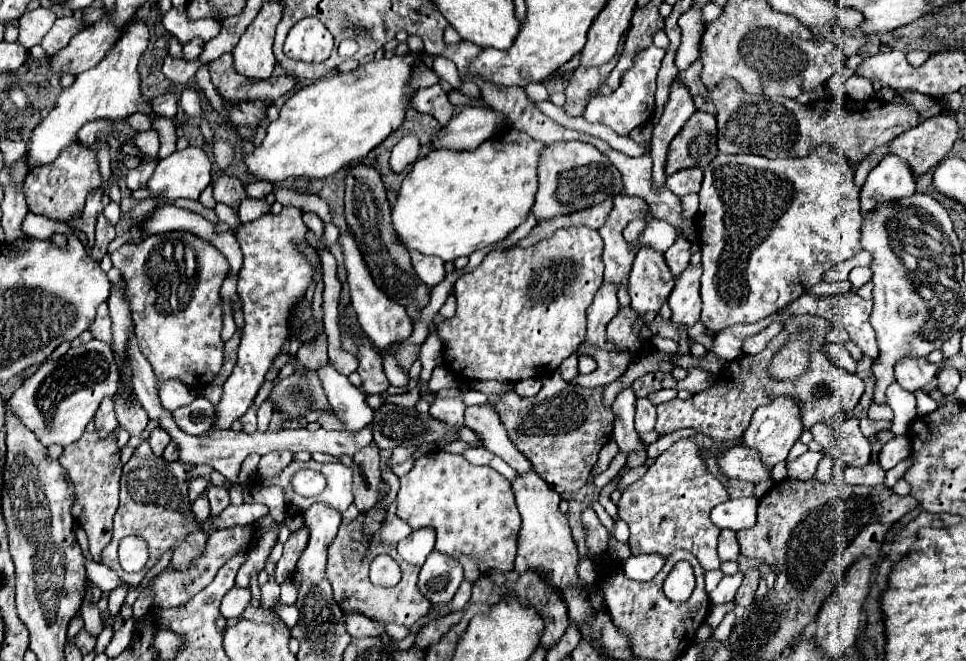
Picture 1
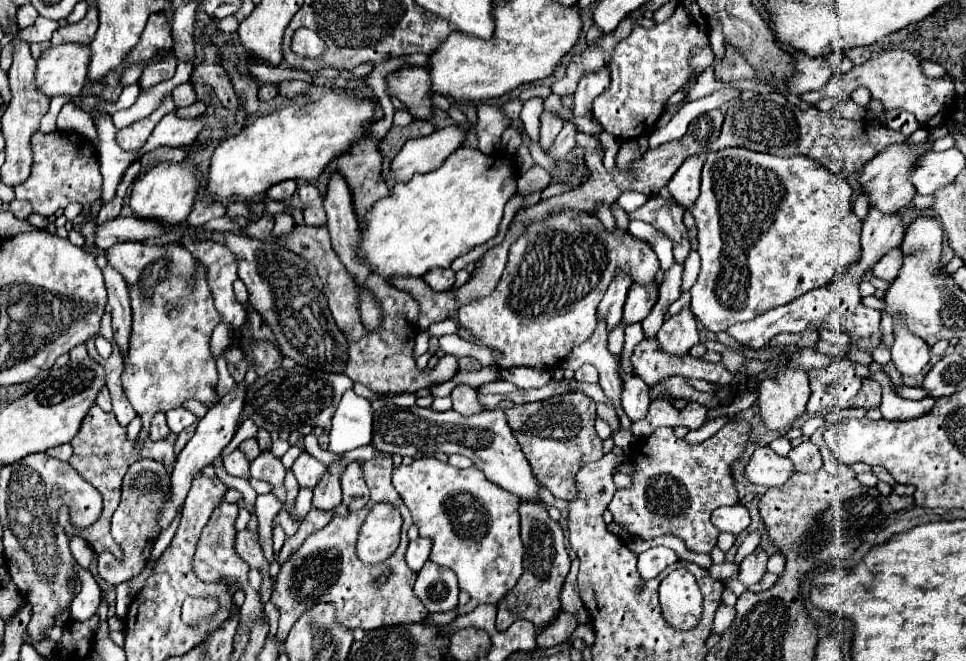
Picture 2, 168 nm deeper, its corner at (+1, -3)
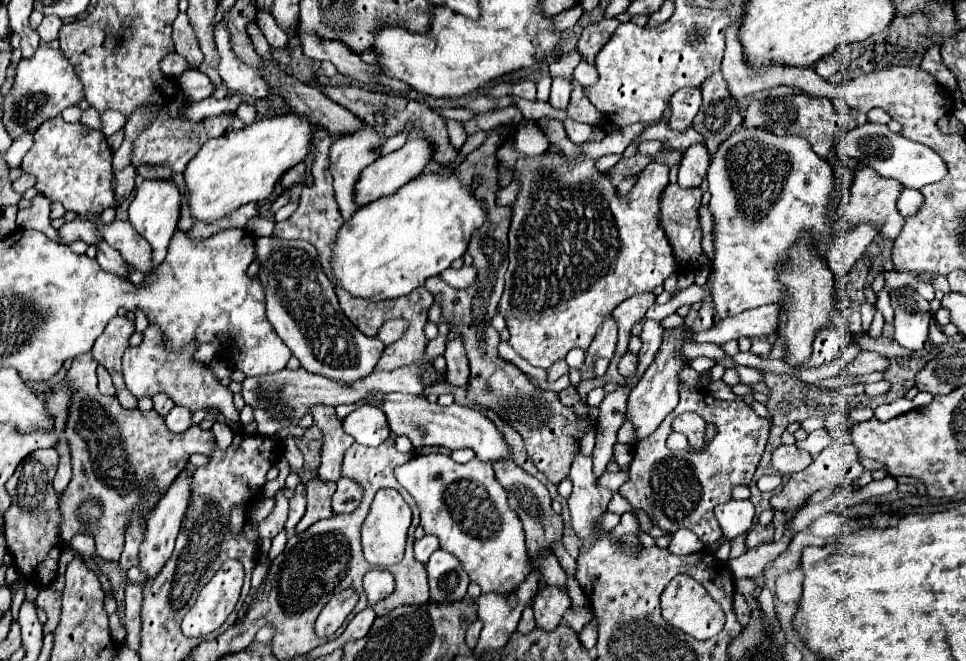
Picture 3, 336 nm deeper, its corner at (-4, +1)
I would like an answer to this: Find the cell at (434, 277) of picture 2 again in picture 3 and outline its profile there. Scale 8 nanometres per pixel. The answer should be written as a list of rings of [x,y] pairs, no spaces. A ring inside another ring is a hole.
[[[463,266],[459,270],[453,270],[453,268],[447,268],[443,274],[441,274],[441,280],[447,282],[451,288],[467,288],[473,284],[475,280],[475,268],[473,266]]]

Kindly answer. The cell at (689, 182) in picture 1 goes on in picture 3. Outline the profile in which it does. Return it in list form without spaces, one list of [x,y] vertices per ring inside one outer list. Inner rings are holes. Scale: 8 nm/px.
[[[693,144],[685,150],[683,160],[679,164],[679,176],[677,176],[677,184],[683,188],[697,188],[701,186],[707,168],[709,168],[711,156],[707,152],[707,148],[703,144]]]

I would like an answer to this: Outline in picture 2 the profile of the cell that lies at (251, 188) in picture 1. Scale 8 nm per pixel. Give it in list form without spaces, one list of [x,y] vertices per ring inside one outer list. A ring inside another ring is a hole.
[[[286,180],[286,182],[278,182],[278,186],[272,186],[266,194],[272,198],[272,200],[288,200],[298,188],[298,182],[296,180]]]

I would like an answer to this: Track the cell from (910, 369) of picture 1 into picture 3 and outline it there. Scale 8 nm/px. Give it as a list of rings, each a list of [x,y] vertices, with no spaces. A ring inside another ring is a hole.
[[[903,286],[891,290],[891,306],[895,310],[895,340],[899,346],[921,352],[929,328],[929,302],[913,288]]]

